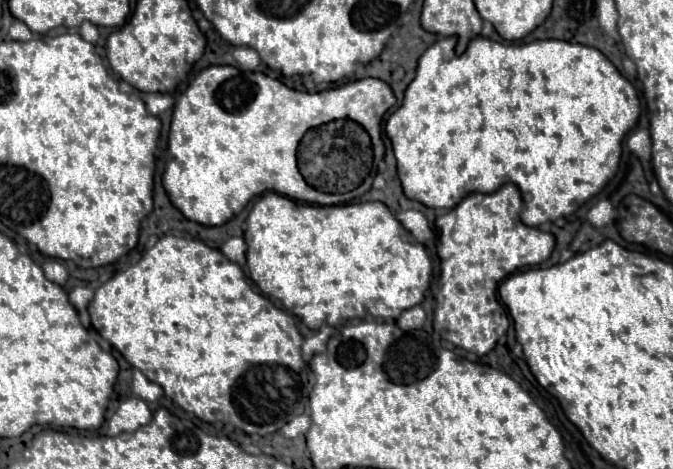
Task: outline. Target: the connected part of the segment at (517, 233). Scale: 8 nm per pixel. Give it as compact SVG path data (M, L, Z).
M506 183L490 195L468 195L462 203L436 219L436 229L440 233L440 295L436 296L434 331L452 345L476 355L492 351L496 341L510 327L508 315L496 299L500 281L520 267L544 263L556 245L552 233L544 233L520 221L522 209L524 201L520 189L514 183Z

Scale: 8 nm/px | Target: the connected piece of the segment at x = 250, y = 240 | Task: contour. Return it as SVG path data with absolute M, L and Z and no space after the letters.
M264 193L246 219L244 239L248 243L246 259L252 281L262 293L280 299L310 329L340 325L350 319L398 319L402 311L418 305L430 287L432 259L426 247L416 243L412 233L380 201L322 207L298 203L280 193Z

